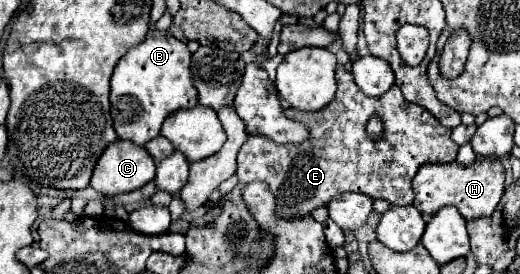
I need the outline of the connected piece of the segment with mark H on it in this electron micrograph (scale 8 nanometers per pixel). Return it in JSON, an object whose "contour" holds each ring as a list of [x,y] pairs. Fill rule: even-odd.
{"contour":[[[478,158],[470,166],[460,166],[460,164],[444,164],[444,166],[420,166],[418,174],[412,180],[414,188],[414,206],[422,214],[436,214],[444,206],[456,206],[458,212],[464,216],[464,220],[478,220],[478,218],[488,218],[494,214],[496,206],[500,204],[504,196],[504,166],[500,160],[488,160],[488,158]]]}

